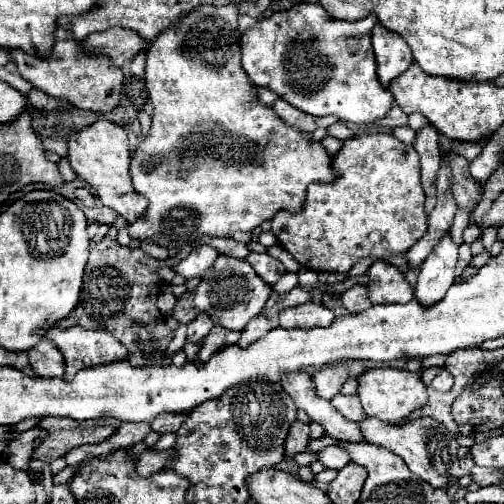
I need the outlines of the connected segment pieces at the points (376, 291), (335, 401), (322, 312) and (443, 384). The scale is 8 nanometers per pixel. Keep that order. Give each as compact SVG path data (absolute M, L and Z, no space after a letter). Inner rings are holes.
M375 261L369 271L369 297L375 305L383 303L407 303L413 299L413 289L405 281L405 275L383 261Z
M335 395L333 399L331 399L331 405L343 415L343 417L347 417L349 421L363 421L367 415L365 415L365 411L363 411L363 407L361 407L361 403L359 403L359 397L357 395L351 395L351 397L347 397L347 395Z
M303 303L291 309L285 309L279 315L279 323L283 329L315 329L329 327L335 321L335 313L321 303Z
M441 369L439 375L433 379L431 387L437 391L449 391L453 387L453 375L447 369Z

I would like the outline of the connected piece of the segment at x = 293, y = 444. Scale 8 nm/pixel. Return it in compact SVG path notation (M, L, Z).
M295 421L295 425L291 425L291 433L287 435L287 445L285 445L285 455L287 459L291 459L297 453L307 451L311 437L309 437L309 425Z

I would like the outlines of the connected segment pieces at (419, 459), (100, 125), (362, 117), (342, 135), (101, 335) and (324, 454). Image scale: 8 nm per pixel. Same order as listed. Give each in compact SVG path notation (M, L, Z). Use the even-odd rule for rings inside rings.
M367 417L363 423L359 423L359 427L361 427L363 437L369 443L381 445L381 447L397 453L399 457L403 457L403 461L407 463L407 467L419 479L427 481L435 489L447 487L449 485L449 479L463 475L463 471L459 467L459 461L457 461L457 449L459 449L459 445L457 445L455 437L449 437L447 429L439 421L435 421L431 417L409 421L409 423L401 425L401 427L383 423L377 417Z
M101 119L101 121L93 123L91 127L85 127L77 133L69 135L67 145L69 145L71 167L83 181L87 181L95 189L95 193L103 205L115 209L129 223L135 223L139 217L145 215L149 201L133 189L131 177L129 177L131 151L129 151L127 133L121 125Z
M313 3L295 5L289 11L273 13L257 21L251 29L247 29L241 37L241 55L243 55L243 69L247 71L249 79L261 83L261 87L269 87L281 99L291 103L303 113L323 117L323 115L337 115L343 121L351 123L373 123L383 113L387 113L393 105L391 91L385 89L377 81L377 65L371 47L371 29L377 25L375 13L359 21L339 21L333 19L323 7Z
M335 123L335 125L331 125L331 127L329 127L329 135L339 137L341 141L355 137L355 133L353 133L353 131L351 131L351 129L349 129L345 123Z
M53 327L47 331L47 339L53 341L65 357L65 381L71 381L79 369L127 359L127 349L107 331Z
M325 447L319 451L319 461L329 469L343 469L351 463L351 457L343 447Z

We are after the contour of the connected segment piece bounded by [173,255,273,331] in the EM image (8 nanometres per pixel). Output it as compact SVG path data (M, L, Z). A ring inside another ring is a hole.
M219 255L213 267L201 277L201 283L195 289L187 289L177 299L173 319L177 319L179 323L191 323L203 311L213 319L215 325L221 325L229 331L243 331L249 319L263 311L271 293L271 285L267 285L245 259Z

